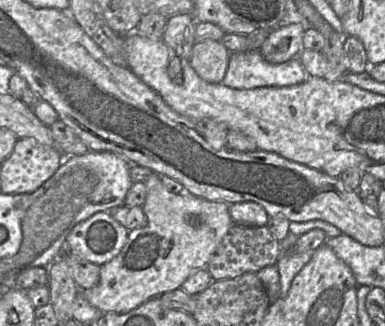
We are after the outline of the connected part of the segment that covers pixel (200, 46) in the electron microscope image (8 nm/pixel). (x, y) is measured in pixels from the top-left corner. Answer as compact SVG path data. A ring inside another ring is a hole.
M205 40L194 44L190 64L203 80L219 84L226 75L230 54L221 41Z

